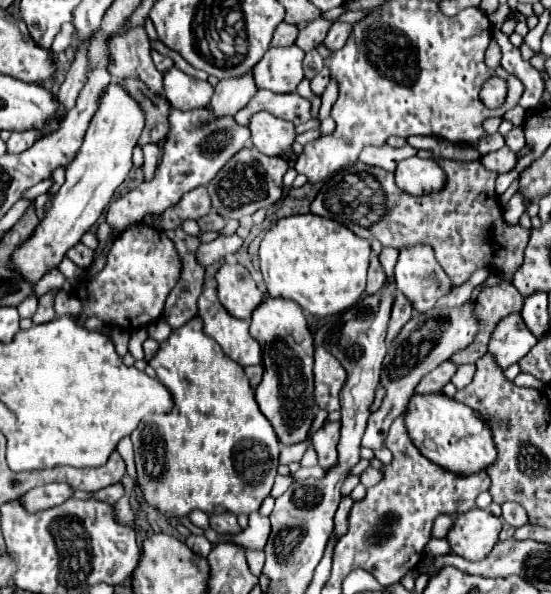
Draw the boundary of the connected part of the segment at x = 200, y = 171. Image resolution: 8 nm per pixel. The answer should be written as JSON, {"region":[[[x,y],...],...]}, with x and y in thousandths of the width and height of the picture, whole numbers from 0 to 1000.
{"region":[[[309,180],[309,224],[301,227],[298,241],[294,241],[294,268],[287,274],[283,295],[272,308],[258,308],[254,315],[240,318],[236,325],[229,325],[218,335],[207,335],[196,348],[192,359],[192,372],[207,382],[214,382],[218,389],[232,386],[236,379],[247,379],[258,372],[258,365],[265,359],[298,359],[305,348],[316,348],[334,325],[374,311],[377,305],[388,301],[388,295],[417,271],[417,264],[425,264],[432,254],[439,254],[443,247],[454,244],[454,214],[450,210],[432,210],[425,204],[425,197],[381,197],[381,190],[374,190],[374,184],[348,184],[348,187],[327,187]]]}

